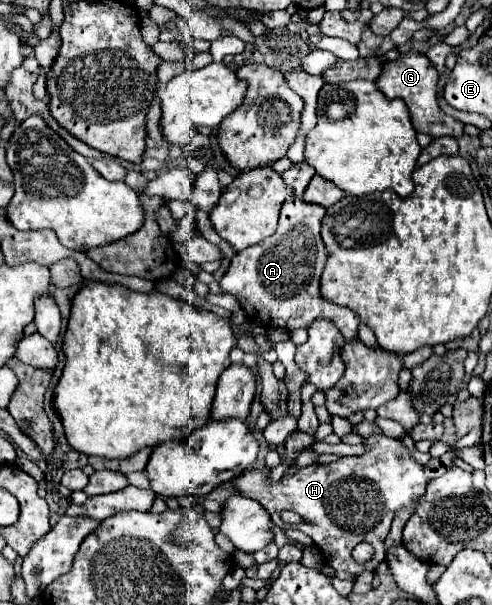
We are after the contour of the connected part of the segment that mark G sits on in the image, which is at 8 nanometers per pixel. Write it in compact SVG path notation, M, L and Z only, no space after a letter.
M402 52L398 60L386 62L376 86L378 90L382 90L384 96L388 98L402 98L410 110L412 116L412 124L418 132L430 134L432 138L440 138L440 136L452 136L452 138L460 138L464 132L464 124L454 120L452 116L446 116L438 102L436 102L436 82L438 82L438 70L434 68L434 64L428 60L426 54L420 52Z

